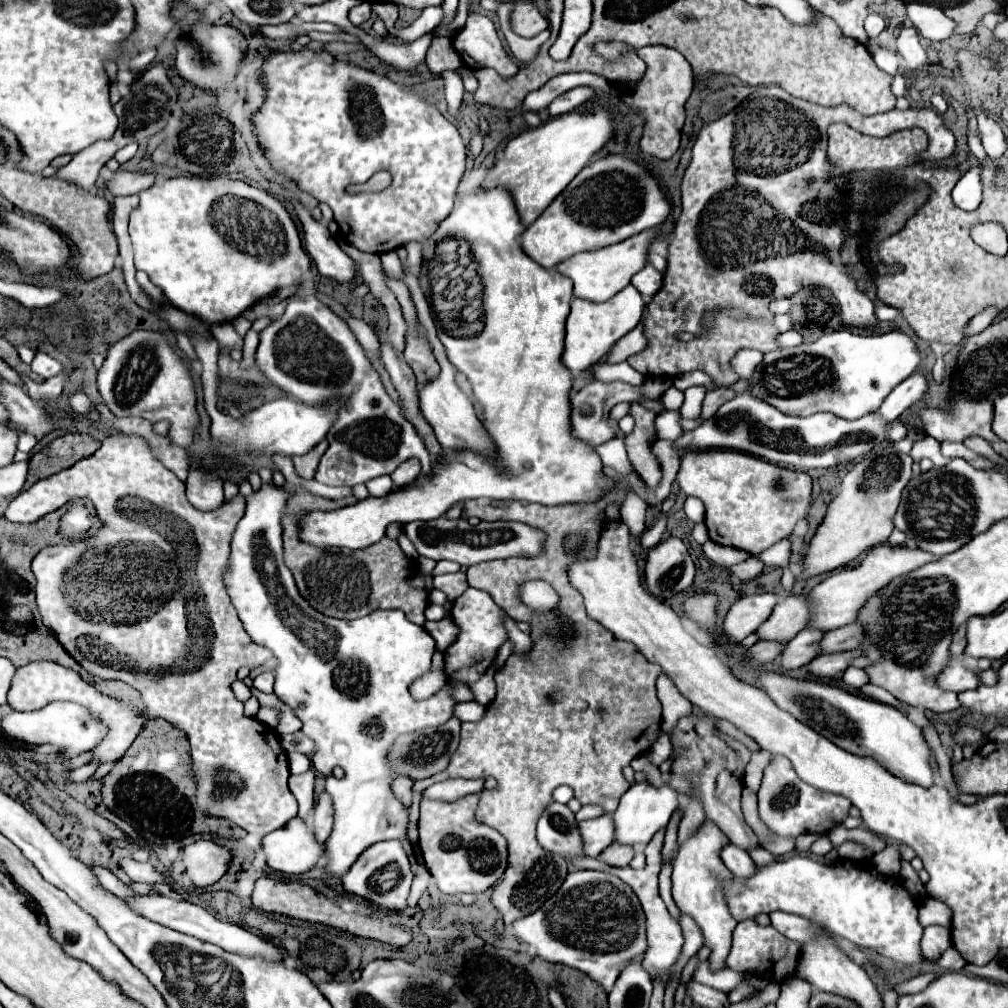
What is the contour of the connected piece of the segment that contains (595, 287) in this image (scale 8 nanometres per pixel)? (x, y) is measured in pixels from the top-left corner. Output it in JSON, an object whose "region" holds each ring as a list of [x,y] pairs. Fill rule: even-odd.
{"region":[[[646,230],[632,238],[626,238],[624,242],[610,244],[594,252],[574,254],[566,262],[560,262],[554,270],[572,278],[574,298],[586,298],[590,302],[606,302],[614,294],[624,290],[630,284],[630,278],[646,264],[646,252],[648,252],[652,238],[654,238],[654,230]]]}

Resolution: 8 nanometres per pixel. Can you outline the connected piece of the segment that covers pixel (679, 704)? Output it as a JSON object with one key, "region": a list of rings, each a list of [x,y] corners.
{"region":[[[666,674],[658,676],[658,700],[662,704],[662,728],[670,734],[670,730],[676,726],[678,716],[688,716],[692,712],[692,704],[686,702],[686,698],[678,692],[678,688],[670,682]]]}

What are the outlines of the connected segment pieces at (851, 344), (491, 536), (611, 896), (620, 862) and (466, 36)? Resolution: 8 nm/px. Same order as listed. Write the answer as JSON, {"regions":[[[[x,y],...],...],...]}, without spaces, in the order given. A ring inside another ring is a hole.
{"regions":[[[[846,328],[828,332],[816,342],[796,348],[782,348],[764,354],[764,360],[752,374],[748,392],[770,402],[776,410],[790,416],[810,416],[814,412],[832,412],[854,420],[876,410],[882,400],[920,364],[920,354],[912,338],[904,332],[878,336],[854,334]]],[[[446,516],[430,522],[410,522],[404,526],[404,532],[412,540],[420,556],[432,560],[454,560],[460,566],[472,566],[496,558],[522,556],[522,552],[526,554],[526,558],[530,558],[542,550],[544,542],[544,534],[540,530],[520,522],[480,522],[478,526],[470,526],[464,518],[450,520]]],[[[598,870],[570,872],[560,890],[550,900],[546,900],[544,906],[538,908],[534,914],[516,920],[512,924],[512,930],[520,942],[534,946],[540,958],[548,962],[560,962],[586,972],[590,978],[602,984],[606,992],[612,990],[612,984],[626,966],[626,962],[642,956],[646,950],[646,924],[638,898],[634,896],[632,888],[624,884],[620,878]]],[[[612,842],[606,850],[602,850],[598,860],[604,862],[604,864],[610,864],[614,868],[626,868],[628,862],[632,860],[632,856],[634,856],[634,848],[622,846],[618,842]]],[[[470,14],[466,26],[452,40],[464,64],[494,68],[502,78],[512,78],[518,72],[518,64],[504,50],[494,23],[482,14]]]]}

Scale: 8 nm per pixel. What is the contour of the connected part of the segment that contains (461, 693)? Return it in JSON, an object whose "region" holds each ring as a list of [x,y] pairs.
{"region":[[[457,684],[451,689],[451,695],[457,702],[472,701],[474,699],[470,688],[463,684]]]}

